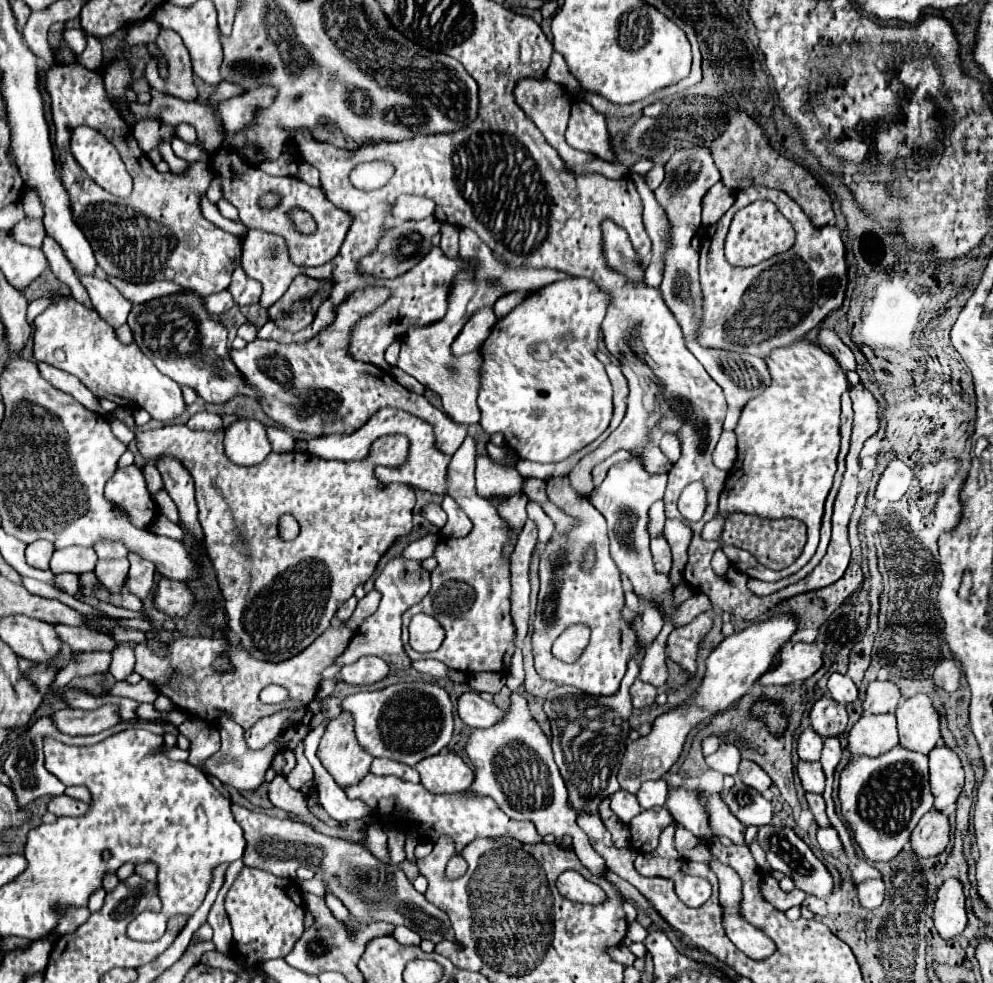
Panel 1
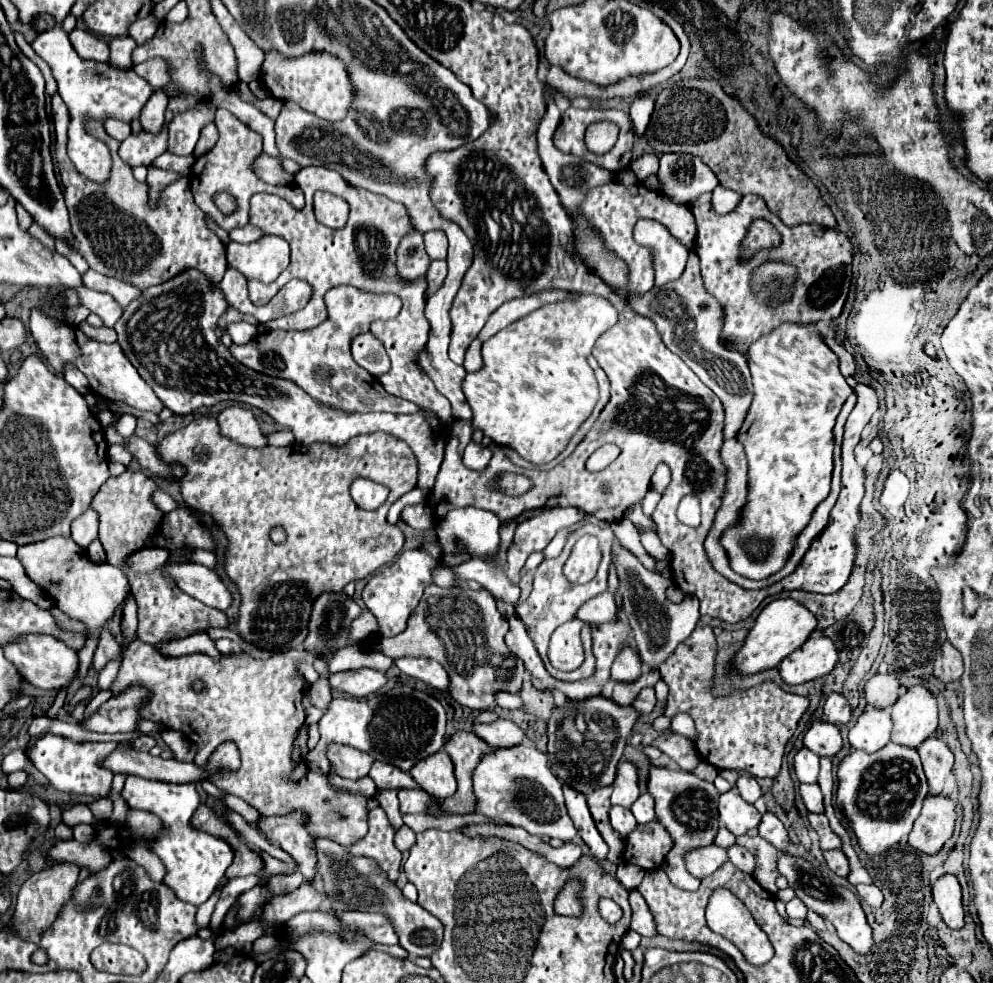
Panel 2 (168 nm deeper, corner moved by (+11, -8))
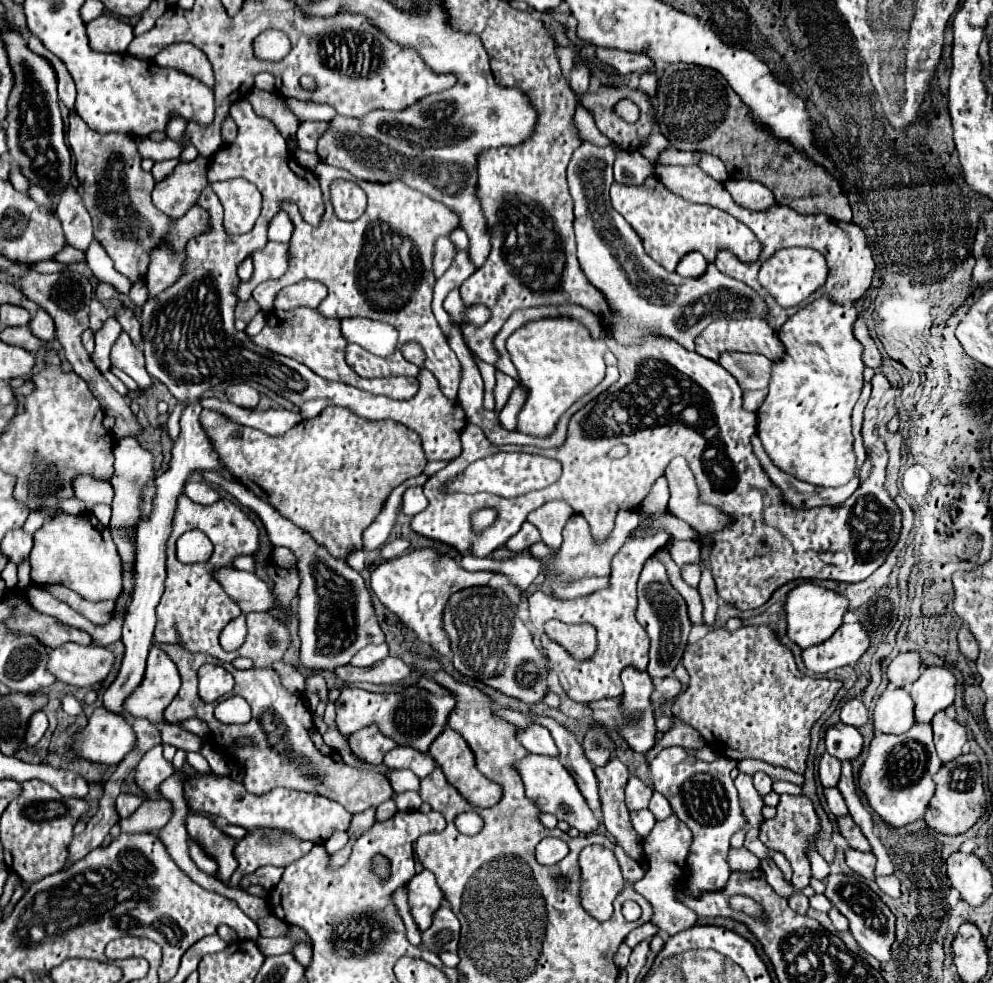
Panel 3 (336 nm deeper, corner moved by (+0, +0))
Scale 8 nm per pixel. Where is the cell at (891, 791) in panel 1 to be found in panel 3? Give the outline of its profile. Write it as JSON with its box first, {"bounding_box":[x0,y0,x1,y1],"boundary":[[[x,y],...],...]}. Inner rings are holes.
{"bounding_box":[859,723,943,827],"boundary":[[[915,723],[901,735],[877,733],[859,773],[859,789],[867,795],[869,805],[881,815],[883,821],[891,827],[903,827],[923,817],[935,793],[933,775],[941,765],[943,763],[937,757],[929,723]]]}

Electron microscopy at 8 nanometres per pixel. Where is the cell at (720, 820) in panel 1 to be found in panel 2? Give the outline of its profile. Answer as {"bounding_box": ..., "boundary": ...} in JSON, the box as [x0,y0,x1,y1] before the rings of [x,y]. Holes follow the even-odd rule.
{"bounding_box":[726,845,754,873],"boundary":[[[730,845],[728,849],[726,849],[726,853],[728,853],[728,859],[730,859],[730,863],[734,863],[738,869],[742,869],[744,873],[752,873],[752,869],[754,869],[754,857],[750,855],[750,853],[746,853],[740,845]]]}

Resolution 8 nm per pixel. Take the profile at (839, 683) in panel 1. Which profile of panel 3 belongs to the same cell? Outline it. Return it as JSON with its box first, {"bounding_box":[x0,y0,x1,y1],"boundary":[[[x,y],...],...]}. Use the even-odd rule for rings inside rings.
{"bounding_box":[841,697,869,727],"boundary":[[[859,697],[845,701],[845,705],[841,707],[841,721],[851,727],[861,727],[869,721],[869,711],[865,709],[865,705]]]}

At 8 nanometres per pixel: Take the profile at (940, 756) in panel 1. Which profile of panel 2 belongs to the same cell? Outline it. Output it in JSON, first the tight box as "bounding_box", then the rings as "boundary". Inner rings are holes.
{"bounding_box":[918,737,954,795],"boundary":[[[932,737],[932,739],[924,741],[918,747],[918,755],[920,755],[922,765],[924,765],[924,773],[926,773],[926,779],[928,779],[930,795],[942,793],[946,777],[950,775],[950,771],[954,767],[952,751],[948,749],[946,743],[942,743],[936,737]]]}

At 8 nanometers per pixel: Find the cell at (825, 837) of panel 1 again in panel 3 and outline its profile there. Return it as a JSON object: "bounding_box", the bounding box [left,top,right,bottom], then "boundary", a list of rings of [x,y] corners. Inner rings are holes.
{"bounding_box":[845,849,877,881],"boundary":[[[851,849],[851,851],[845,853],[845,859],[847,859],[847,865],[849,865],[857,875],[861,875],[863,879],[875,881],[873,871],[875,871],[875,861],[877,861],[877,859],[875,859],[873,853],[859,853],[859,851]]]}

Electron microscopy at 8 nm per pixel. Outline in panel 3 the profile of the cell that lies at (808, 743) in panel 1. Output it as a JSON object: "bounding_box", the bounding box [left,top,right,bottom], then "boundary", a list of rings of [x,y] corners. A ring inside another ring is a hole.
{"bounding_box":[819,753,841,787],"boundary":[[[825,753],[819,763],[819,777],[823,787],[837,787],[841,777],[841,761],[835,761],[835,757]]]}

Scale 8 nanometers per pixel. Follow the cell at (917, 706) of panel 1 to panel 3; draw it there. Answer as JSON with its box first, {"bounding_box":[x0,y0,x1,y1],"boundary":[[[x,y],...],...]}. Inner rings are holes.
{"bounding_box":[911,665,955,721],"boundary":[[[929,665],[911,687],[915,701],[915,719],[931,721],[939,709],[947,709],[955,697],[955,675],[949,667]]]}

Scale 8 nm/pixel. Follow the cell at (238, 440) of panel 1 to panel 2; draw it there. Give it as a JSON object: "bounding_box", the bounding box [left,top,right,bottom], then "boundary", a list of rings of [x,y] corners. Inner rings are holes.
{"bounding_box":[218,407,268,449],"boundary":[[[228,407],[218,415],[220,423],[220,435],[228,437],[230,441],[250,447],[250,449],[262,449],[268,445],[266,437],[262,435],[258,421],[254,415],[244,407]]]}

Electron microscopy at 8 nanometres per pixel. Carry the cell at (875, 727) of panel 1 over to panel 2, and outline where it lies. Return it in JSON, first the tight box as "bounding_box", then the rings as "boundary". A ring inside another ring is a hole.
{"bounding_box":[848,707,892,753],"boundary":[[[866,707],[866,711],[858,717],[856,725],[850,729],[848,741],[852,749],[876,753],[890,743],[890,731],[892,731],[890,709]]]}

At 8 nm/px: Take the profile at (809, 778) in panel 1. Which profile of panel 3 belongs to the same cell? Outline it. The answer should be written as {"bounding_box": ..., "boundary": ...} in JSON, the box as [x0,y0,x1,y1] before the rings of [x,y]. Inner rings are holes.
{"bounding_box":[825,789,847,817],"boundary":[[[825,789],[825,797],[827,797],[827,805],[835,817],[847,815],[847,805],[845,805],[839,789]]]}

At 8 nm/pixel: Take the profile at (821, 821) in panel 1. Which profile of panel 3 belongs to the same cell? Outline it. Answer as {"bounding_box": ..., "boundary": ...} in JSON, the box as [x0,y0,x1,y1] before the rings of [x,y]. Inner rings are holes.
{"bounding_box":[837,815,871,851],"boundary":[[[849,815],[837,819],[837,823],[839,823],[841,835],[847,839],[847,843],[849,843],[853,849],[857,849],[857,851],[871,851],[871,845],[869,845],[869,841],[867,841],[867,837],[861,833],[861,829],[853,823],[853,819],[851,819]]]}

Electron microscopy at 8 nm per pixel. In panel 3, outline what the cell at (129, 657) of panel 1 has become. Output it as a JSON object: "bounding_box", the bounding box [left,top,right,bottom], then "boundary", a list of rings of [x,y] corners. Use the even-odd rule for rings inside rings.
{"bounding_box":[41,585,113,625],"boundary":[[[41,585],[45,591],[49,591],[55,599],[67,603],[71,609],[75,609],[77,613],[81,613],[83,617],[87,617],[89,621],[93,621],[95,625],[105,625],[109,623],[113,617],[113,601],[97,601],[91,603],[87,599],[83,599],[79,593],[63,587],[63,585]]]}

